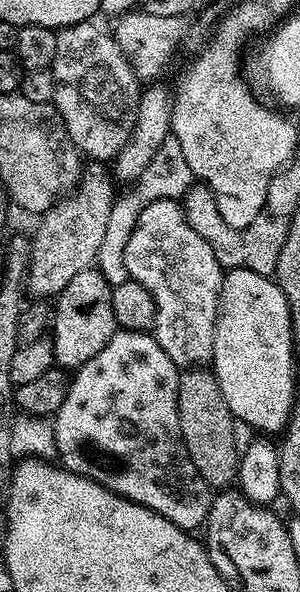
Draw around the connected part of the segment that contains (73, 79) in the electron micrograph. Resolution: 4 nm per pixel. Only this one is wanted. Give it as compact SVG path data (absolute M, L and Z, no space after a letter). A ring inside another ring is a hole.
M75 23L56 31L57 48L50 68L56 82L54 105L81 156L89 155L92 161L112 161L135 127L142 80L126 61L115 38L94 24Z

